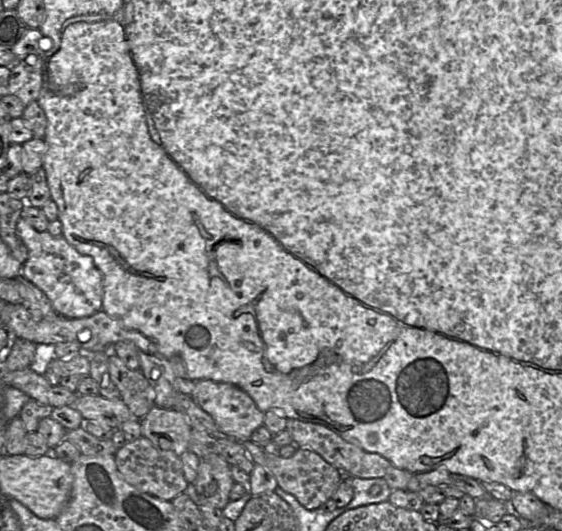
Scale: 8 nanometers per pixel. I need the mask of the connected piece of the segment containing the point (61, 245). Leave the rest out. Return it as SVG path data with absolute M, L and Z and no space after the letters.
M23 217L18 220L17 234L28 248L28 259L21 274L44 292L59 315L66 318L83 318L102 310L102 275L90 256L79 253L63 236L54 237L47 230L37 231Z

